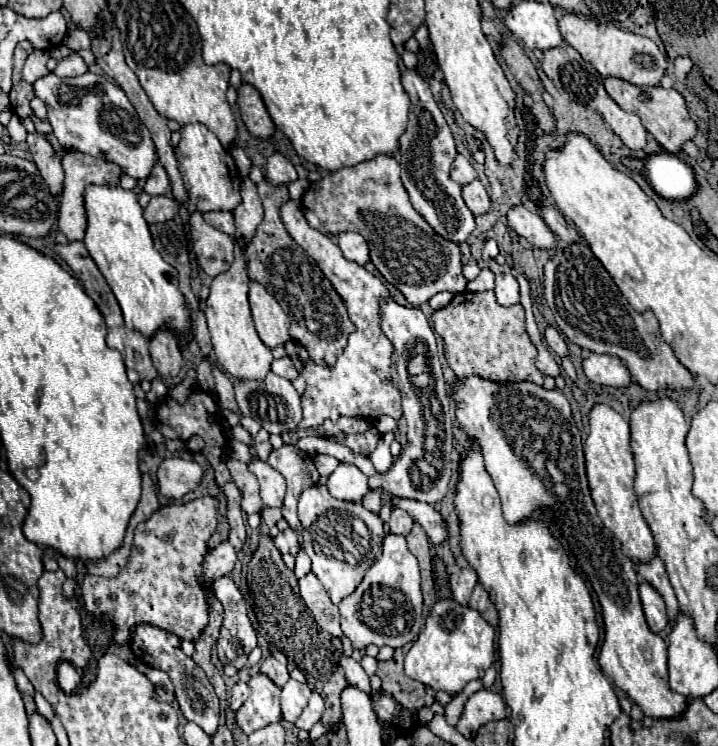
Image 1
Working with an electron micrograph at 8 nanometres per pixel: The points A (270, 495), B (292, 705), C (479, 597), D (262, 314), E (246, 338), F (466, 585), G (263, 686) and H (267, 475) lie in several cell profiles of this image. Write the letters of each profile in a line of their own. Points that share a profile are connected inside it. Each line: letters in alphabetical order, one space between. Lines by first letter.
A H
B
C
D
E
F
G

